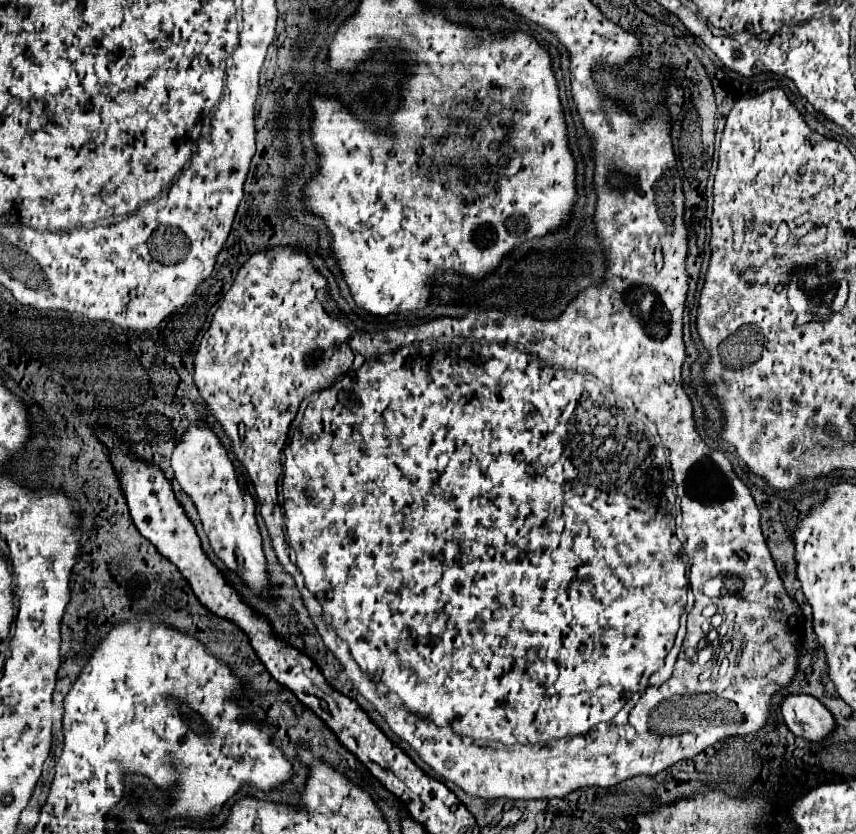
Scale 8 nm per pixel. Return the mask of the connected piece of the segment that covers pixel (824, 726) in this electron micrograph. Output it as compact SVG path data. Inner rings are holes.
M792 693L780 703L780 713L786 727L808 741L822 741L834 731L832 713L812 695Z

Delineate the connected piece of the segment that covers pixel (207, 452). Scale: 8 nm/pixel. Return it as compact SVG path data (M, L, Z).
M190 425L180 443L172 451L172 469L186 491L186 495L194 501L198 515L202 519L204 531L210 539L216 555L226 563L226 567L238 573L248 585L262 595L268 593L268 571L266 559L262 553L262 539L254 517L254 499L252 495L238 483L234 465L222 447L218 435L212 427L196 427Z

